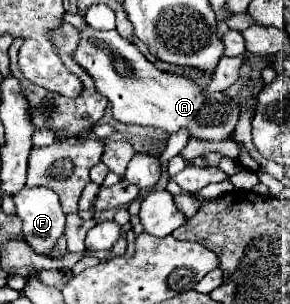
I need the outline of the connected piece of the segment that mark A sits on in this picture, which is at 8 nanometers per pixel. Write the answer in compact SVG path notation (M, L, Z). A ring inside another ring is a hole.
M86 26L80 30L80 42L72 52L72 58L92 76L96 90L110 100L118 122L152 126L168 134L188 128L190 136L200 140L224 140L232 136L240 114L238 104L232 98L224 92L202 94L202 88L190 78L156 70L154 64L116 30L94 30L92 26Z

